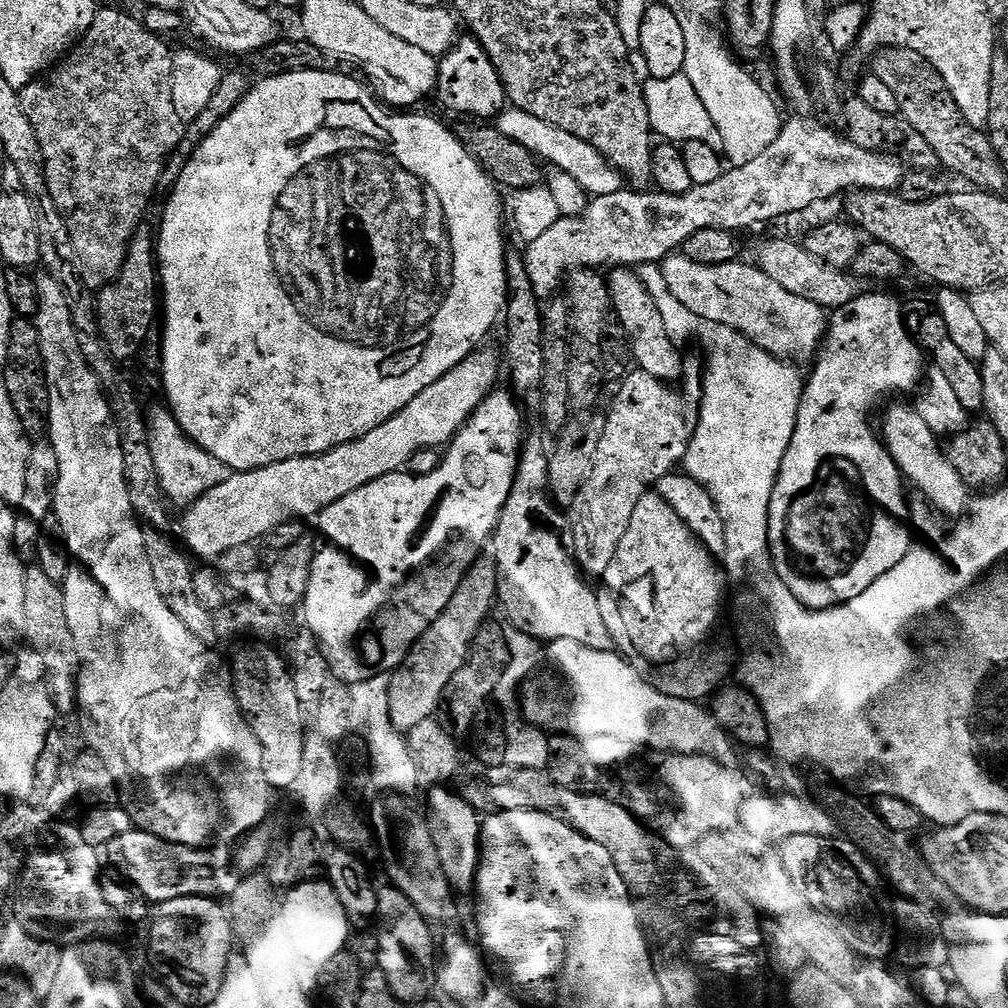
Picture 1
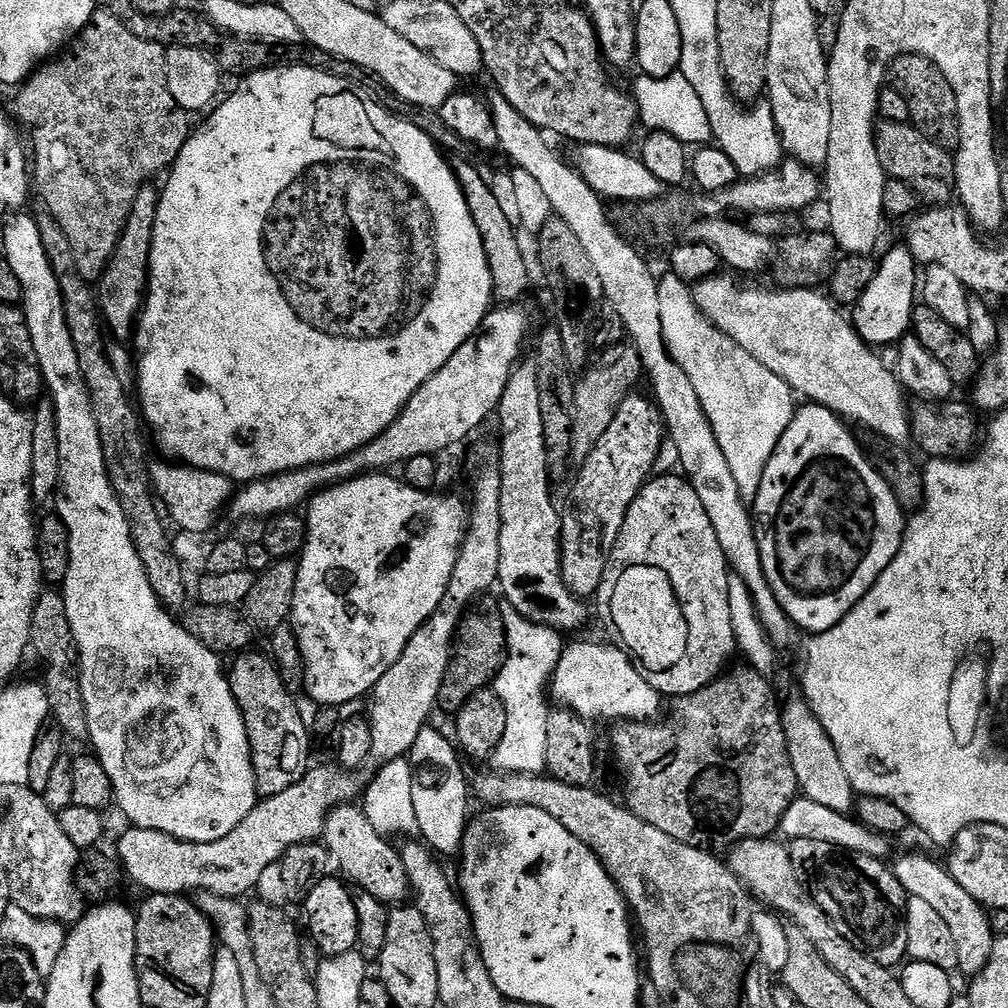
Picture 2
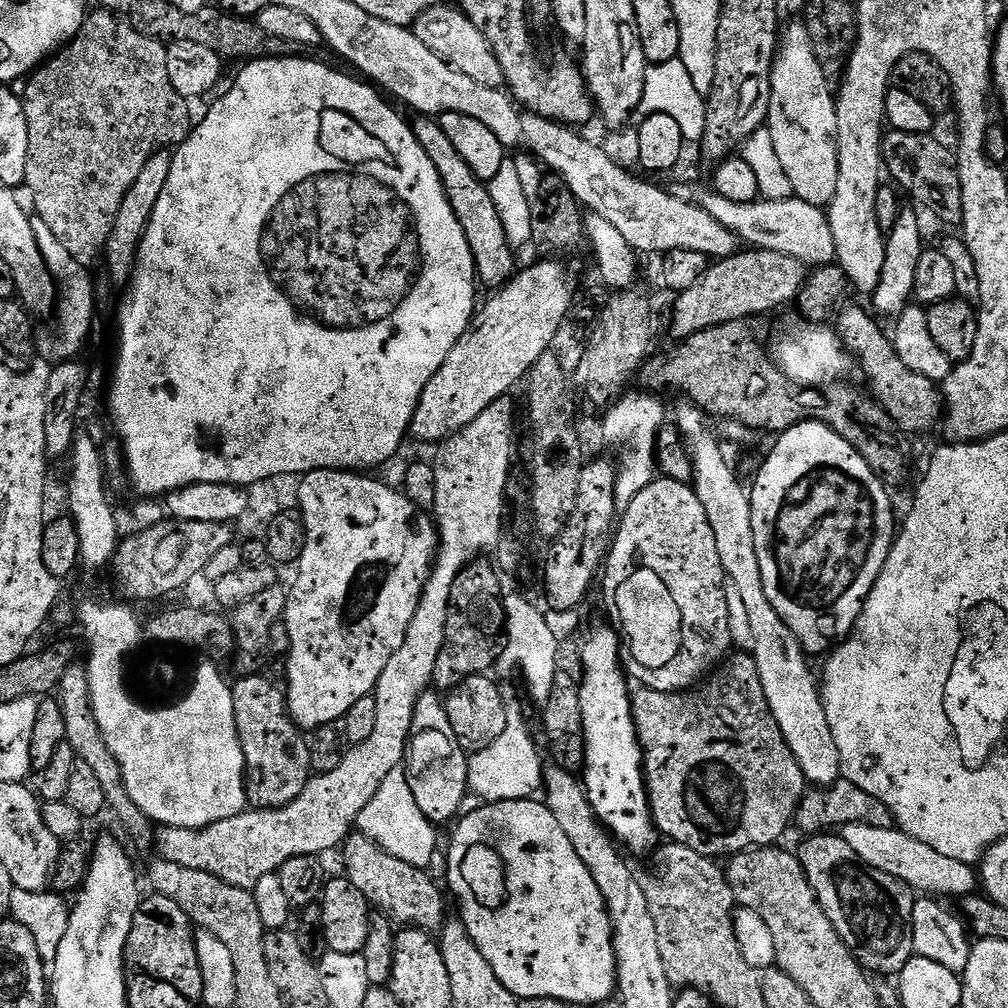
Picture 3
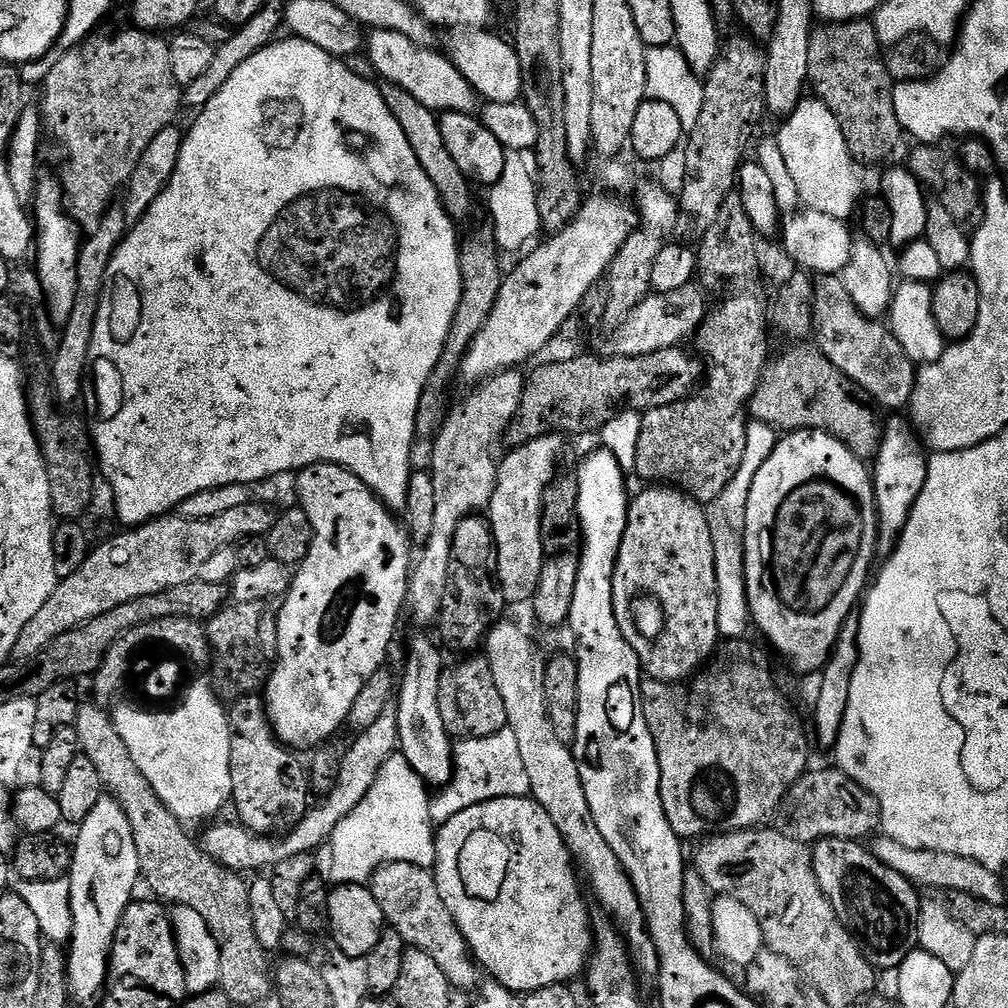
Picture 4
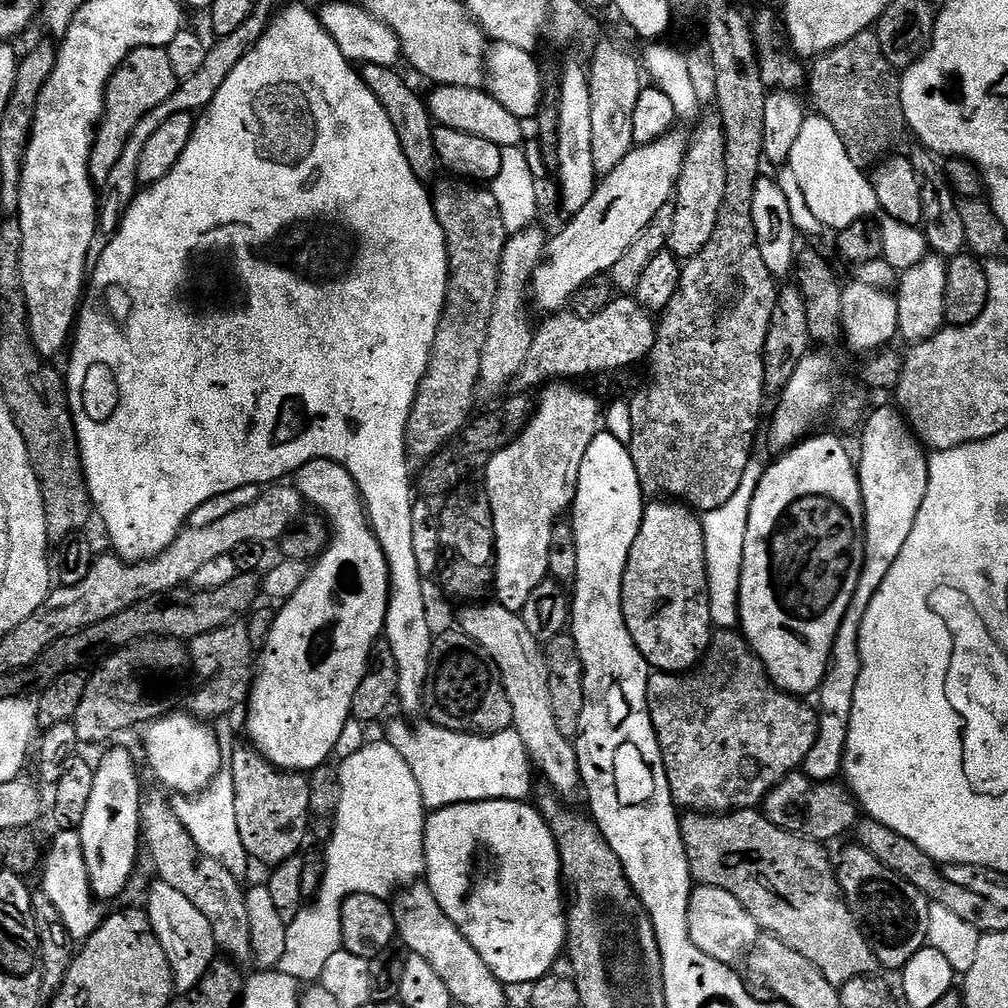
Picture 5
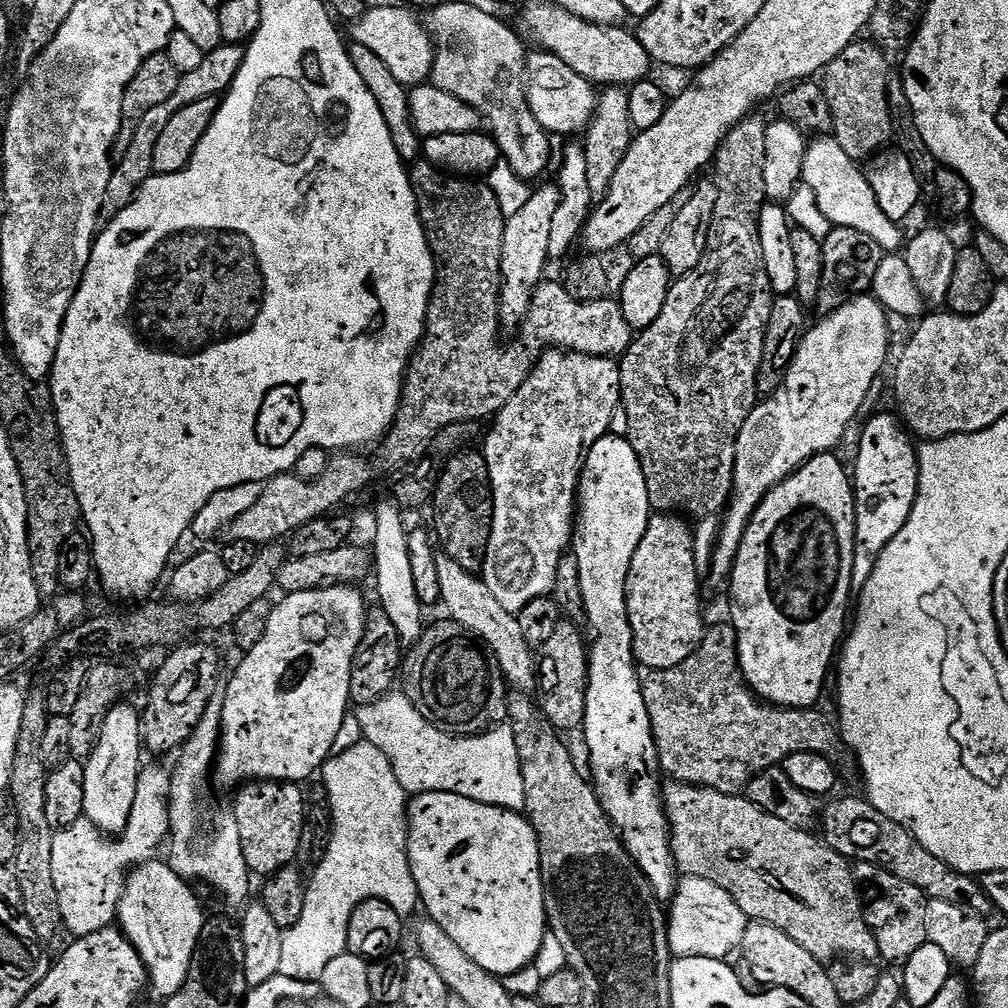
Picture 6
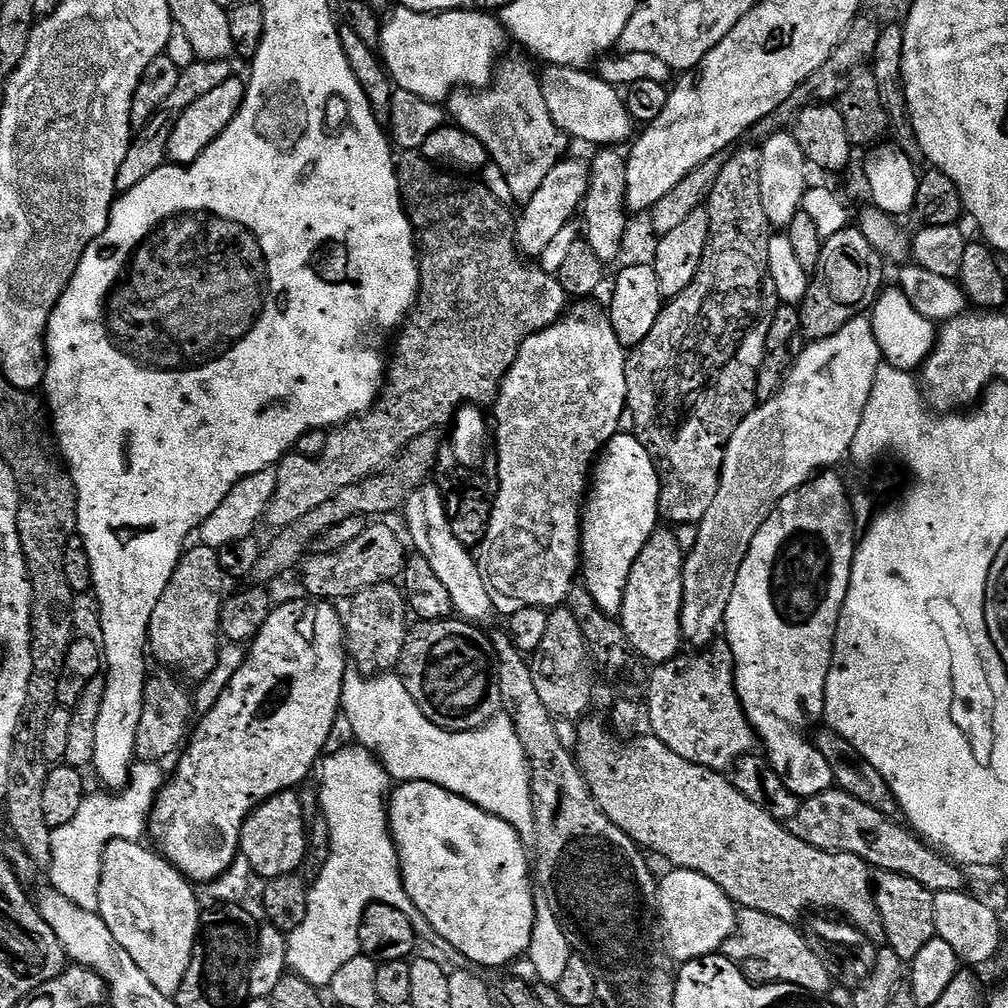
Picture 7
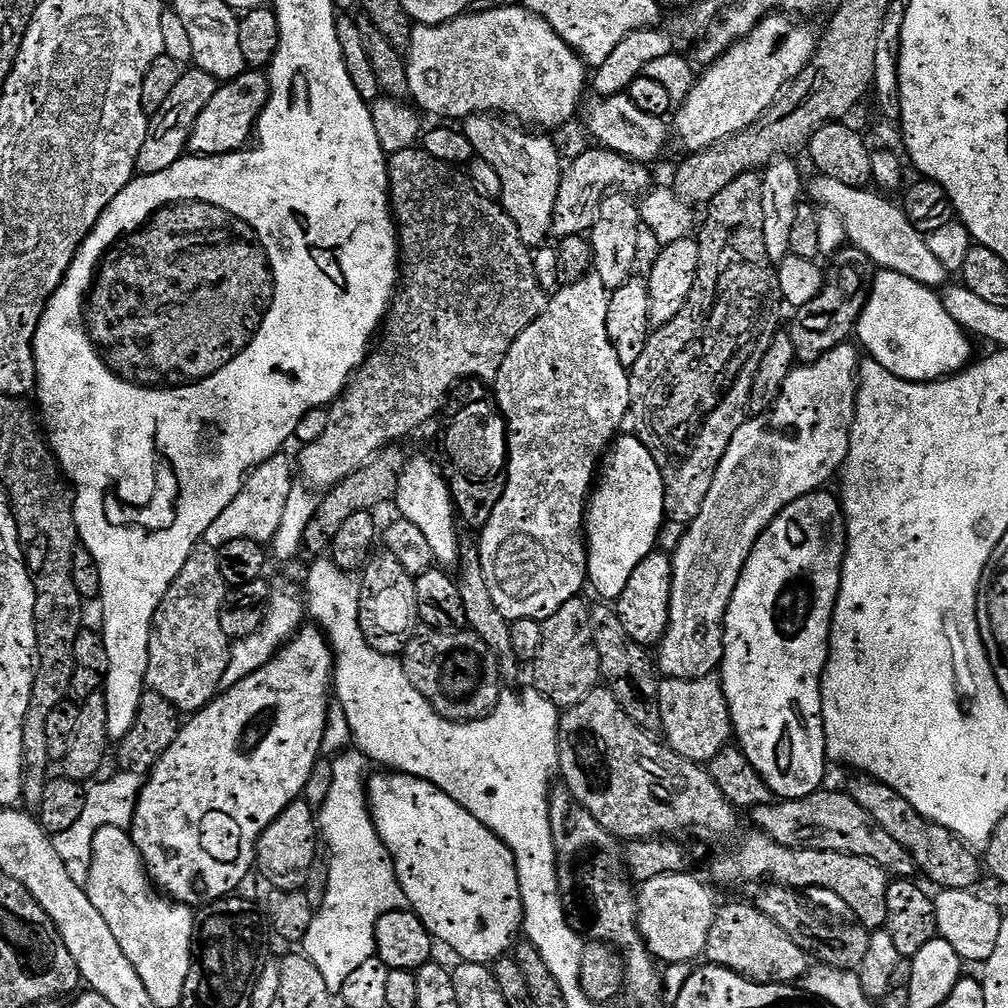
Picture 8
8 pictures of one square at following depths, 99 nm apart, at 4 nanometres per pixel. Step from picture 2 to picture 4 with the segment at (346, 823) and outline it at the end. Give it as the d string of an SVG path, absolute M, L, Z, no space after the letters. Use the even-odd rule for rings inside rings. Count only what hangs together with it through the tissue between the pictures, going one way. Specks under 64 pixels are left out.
M410 862L384 864L373 874L370 887L374 898L378 898L378 906L382 906L387 927L402 934L408 948L420 948L430 954L453 989L477 987L478 965L464 941L462 930L458 930L458 922L454 922L450 910L446 910L446 902L442 902L442 894L438 894L436 877L429 869L419 868Z

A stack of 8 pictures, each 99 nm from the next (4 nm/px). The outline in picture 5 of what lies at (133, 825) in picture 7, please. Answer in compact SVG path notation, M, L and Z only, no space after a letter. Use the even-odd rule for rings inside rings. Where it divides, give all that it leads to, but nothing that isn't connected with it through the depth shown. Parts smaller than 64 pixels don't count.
M60 830L52 840L52 849L47 849L42 860L42 873L44 872L44 888L42 894L58 910L60 923L68 931L73 941L83 942L100 925L102 912L99 912L97 901L92 895L92 887L88 881L86 862L82 854L82 842L79 831Z

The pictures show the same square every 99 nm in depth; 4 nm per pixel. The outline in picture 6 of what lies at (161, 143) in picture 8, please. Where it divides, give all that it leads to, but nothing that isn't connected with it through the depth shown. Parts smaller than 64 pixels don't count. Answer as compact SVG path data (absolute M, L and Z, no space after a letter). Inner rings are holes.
M226 43L215 48L213 52L206 52L202 58L202 63L195 70L181 75L174 94L170 94L170 98L166 98L166 102L154 106L154 110L149 110L142 117L142 122L138 122L138 126L134 129L134 138L130 138L130 146L126 146L126 154L118 157L110 174L110 182L106 185L102 209L105 217L111 218L118 215L132 201L132 197L136 195L139 188L154 175L152 171L154 146L158 143L162 130L166 130L166 122L170 122L170 118L174 118L174 114L178 114L178 110L190 106L190 102L198 102L202 98L210 98L211 96L219 97L227 92L228 87L232 85L232 79L236 77L237 70L242 66L244 53L245 49L241 45Z

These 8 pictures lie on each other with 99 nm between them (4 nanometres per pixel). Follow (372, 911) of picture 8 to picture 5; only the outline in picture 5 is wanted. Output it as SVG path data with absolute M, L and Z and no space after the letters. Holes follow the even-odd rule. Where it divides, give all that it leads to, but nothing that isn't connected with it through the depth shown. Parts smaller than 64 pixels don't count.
M380 738L377 744L365 743L358 754L339 761L338 775L340 801L334 805L335 828L326 844L328 857L324 860L320 893L312 905L301 907L288 924L286 954L282 954L279 966L279 971L298 982L319 981L330 954L341 951L340 911L346 898L354 894L388 898L397 890L417 883L426 872L426 809L422 790L418 790L406 758L388 745L387 739Z

